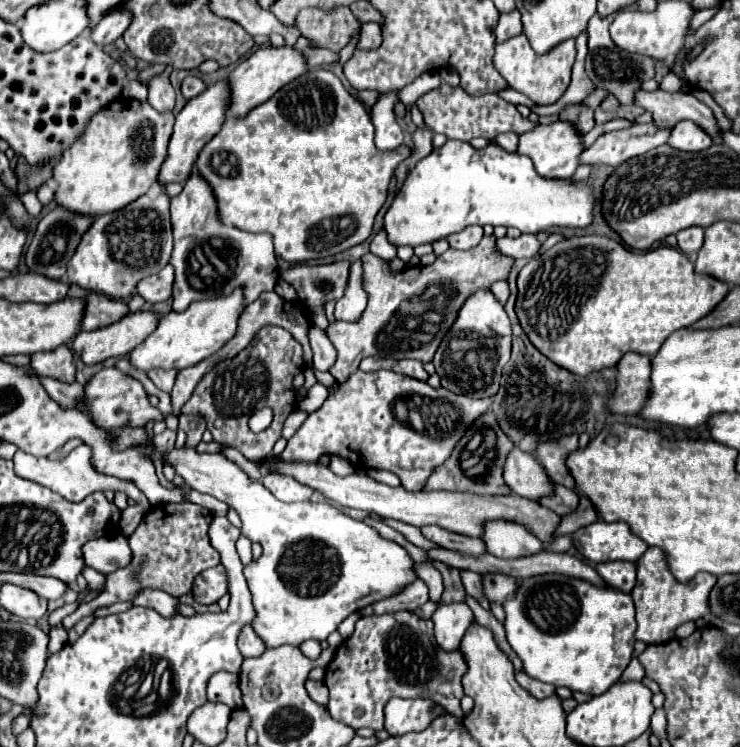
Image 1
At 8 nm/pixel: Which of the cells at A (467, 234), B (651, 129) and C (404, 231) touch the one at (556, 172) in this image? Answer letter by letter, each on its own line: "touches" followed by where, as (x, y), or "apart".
A: apart
B: touches (578, 156)
C: touches (536, 171)

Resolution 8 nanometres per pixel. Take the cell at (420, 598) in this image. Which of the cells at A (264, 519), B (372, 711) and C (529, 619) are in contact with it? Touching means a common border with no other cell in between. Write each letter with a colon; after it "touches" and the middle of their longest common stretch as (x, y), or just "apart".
A: touches (389, 598)
B: touches (389, 612)
C: apart

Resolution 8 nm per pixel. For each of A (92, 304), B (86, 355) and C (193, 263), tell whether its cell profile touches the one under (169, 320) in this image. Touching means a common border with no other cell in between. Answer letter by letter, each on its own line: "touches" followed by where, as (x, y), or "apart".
A: apart
B: touches (145, 338)
C: touches (214, 297)

